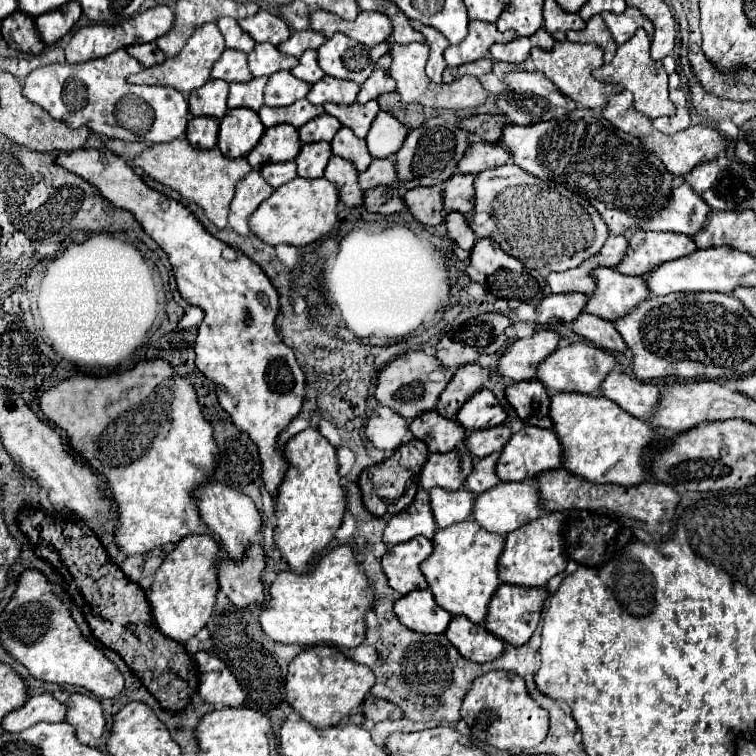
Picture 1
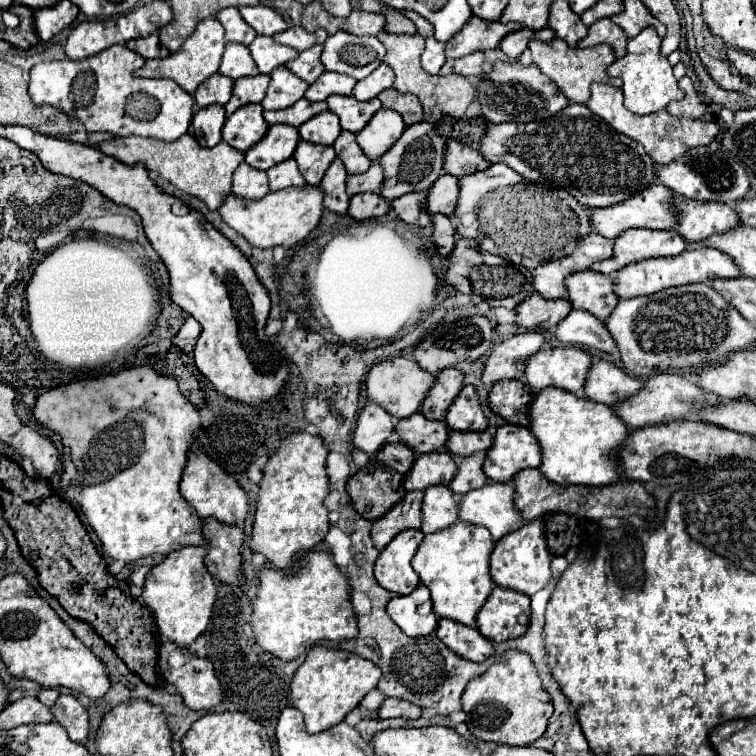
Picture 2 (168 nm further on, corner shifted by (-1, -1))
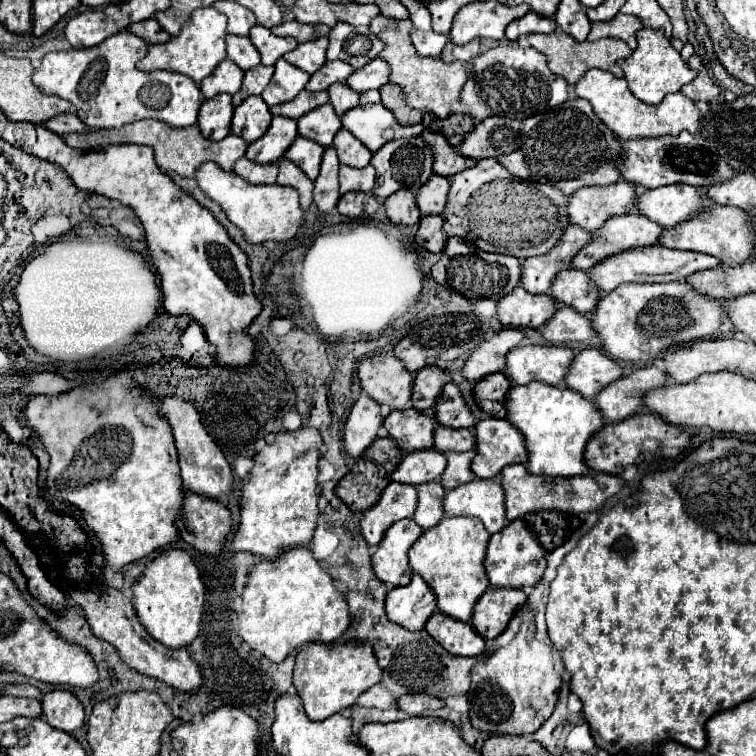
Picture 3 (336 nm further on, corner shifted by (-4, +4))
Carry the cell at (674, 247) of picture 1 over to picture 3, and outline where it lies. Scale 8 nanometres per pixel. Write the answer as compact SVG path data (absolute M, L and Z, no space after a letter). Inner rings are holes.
M617 215L617 219L607 219L603 229L593 235L593 241L577 253L573 267L591 271L591 267L617 255L619 251L659 245L661 233L663 227L645 215Z

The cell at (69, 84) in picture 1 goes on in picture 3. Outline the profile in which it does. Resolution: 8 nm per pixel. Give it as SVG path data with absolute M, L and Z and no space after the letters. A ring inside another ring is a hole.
M123 31L91 49L47 53L41 67L33 73L33 83L45 95L71 101L81 121L91 129L113 129L141 119L159 119L169 127L195 125L201 105L199 85L181 73L139 71L135 63L147 55L147 49L149 45L143 39Z

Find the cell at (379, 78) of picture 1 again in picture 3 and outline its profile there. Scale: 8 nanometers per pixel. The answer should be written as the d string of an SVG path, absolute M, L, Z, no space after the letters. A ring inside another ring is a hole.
M375 59L369 65L365 65L363 69L357 69L349 75L347 85L357 91L357 93L365 93L369 89L379 89L385 83L389 83L389 67L383 59Z

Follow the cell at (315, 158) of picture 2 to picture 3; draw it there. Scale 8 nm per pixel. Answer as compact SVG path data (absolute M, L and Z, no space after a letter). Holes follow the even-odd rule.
M297 137L295 143L287 149L285 157L291 159L293 163L297 163L303 173L315 181L315 177L319 175L319 167L321 167L321 159L323 159L323 151L325 147L315 143L315 141L309 141L307 137Z

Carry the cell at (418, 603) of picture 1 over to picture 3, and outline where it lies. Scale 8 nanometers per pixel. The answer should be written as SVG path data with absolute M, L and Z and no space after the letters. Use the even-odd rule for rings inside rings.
M413 573L413 579L405 587L395 587L387 593L387 617L409 629L409 631L421 631L427 623L427 619L437 610L434 599L428 605L422 606L423 596L431 591L423 577L419 573Z

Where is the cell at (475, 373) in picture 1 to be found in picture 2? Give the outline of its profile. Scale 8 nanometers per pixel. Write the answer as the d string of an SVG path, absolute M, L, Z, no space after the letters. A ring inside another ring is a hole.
M446 368L438 372L436 382L432 384L428 396L424 398L420 412L428 420L444 420L446 410L450 408L450 402L458 396L460 386L464 386L462 378L464 378L462 372L458 372L456 368Z

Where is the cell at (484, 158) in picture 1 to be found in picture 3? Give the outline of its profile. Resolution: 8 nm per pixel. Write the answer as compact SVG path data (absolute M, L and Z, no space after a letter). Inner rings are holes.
M423 131L423 137L427 145L433 149L433 173L451 177L455 173L461 173L477 163L477 159L463 159L457 149L453 149L443 135L435 135L431 131Z

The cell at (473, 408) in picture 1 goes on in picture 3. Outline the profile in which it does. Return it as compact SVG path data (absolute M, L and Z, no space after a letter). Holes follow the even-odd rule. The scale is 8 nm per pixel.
M449 381L443 389L443 393L439 395L437 399L437 405L435 405L435 419L437 423L445 425L445 427L467 427L467 429L473 429L477 425L469 405L465 403L459 387Z

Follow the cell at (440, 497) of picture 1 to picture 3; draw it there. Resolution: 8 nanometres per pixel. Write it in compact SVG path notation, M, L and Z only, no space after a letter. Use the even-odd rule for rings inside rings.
M429 481L429 483L421 483L417 487L419 491L419 505L415 509L415 523L423 529L431 529L435 527L441 519L443 519L443 495L445 489L439 481Z

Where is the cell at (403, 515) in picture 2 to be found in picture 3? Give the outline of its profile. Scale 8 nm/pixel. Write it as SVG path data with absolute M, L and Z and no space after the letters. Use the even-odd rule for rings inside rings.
M391 481L391 485L383 491L381 499L369 511L363 513L361 533L365 541L371 547L375 547L395 521L413 517L415 507L417 507L417 489L413 485Z

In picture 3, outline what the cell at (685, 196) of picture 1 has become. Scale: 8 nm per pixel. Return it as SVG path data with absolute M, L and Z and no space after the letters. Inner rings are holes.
M627 181L609 187L583 187L569 197L567 215L571 223L595 233L609 217L635 213L639 195L641 187Z

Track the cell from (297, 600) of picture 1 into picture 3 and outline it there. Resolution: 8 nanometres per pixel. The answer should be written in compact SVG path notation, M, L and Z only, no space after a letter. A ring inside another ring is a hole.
M303 547L289 549L279 559L257 563L251 569L249 583L243 591L241 613L237 617L239 617L239 633L241 633L243 641L275 663L281 663L299 645L337 641L351 625L351 621L349 621L351 615L349 615L345 595L335 587L331 575L321 567L321 563L313 557L313 553Z

